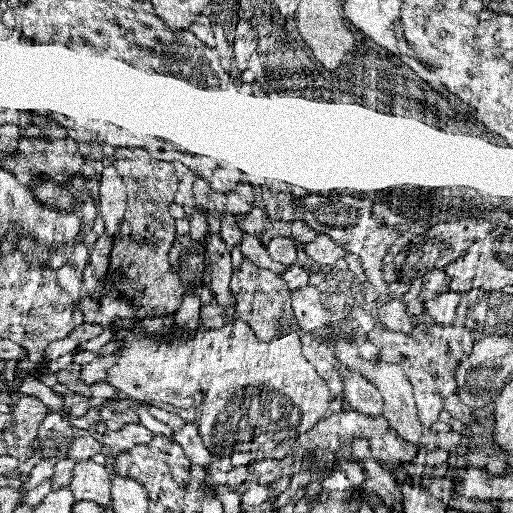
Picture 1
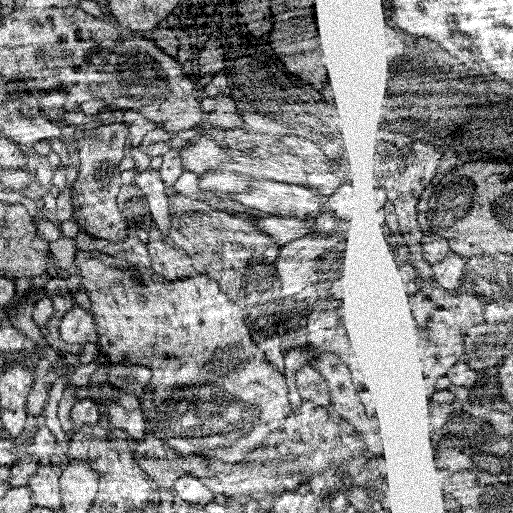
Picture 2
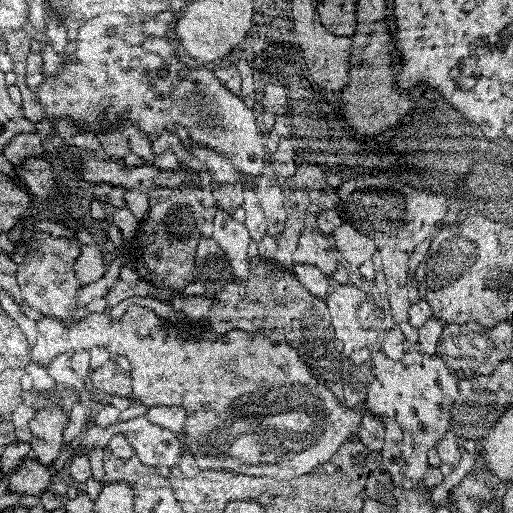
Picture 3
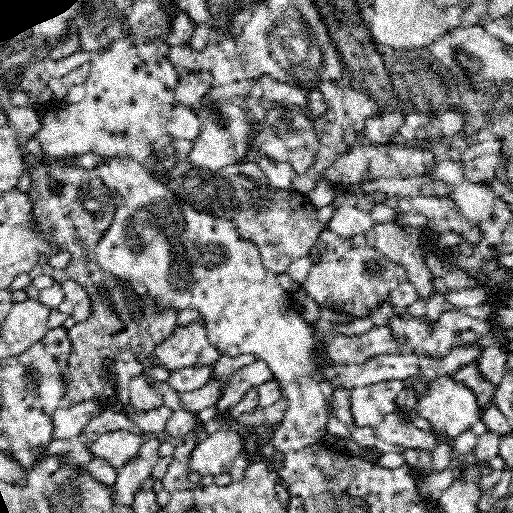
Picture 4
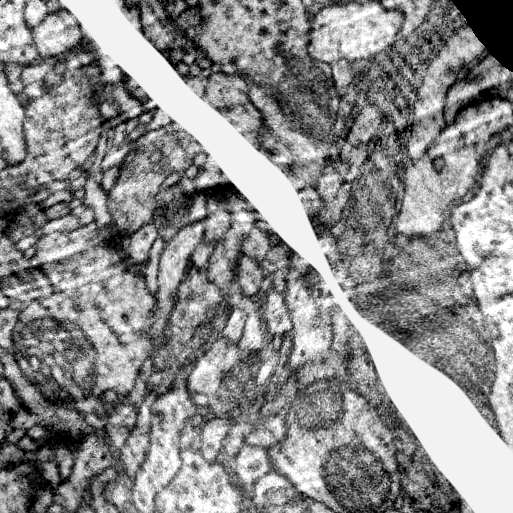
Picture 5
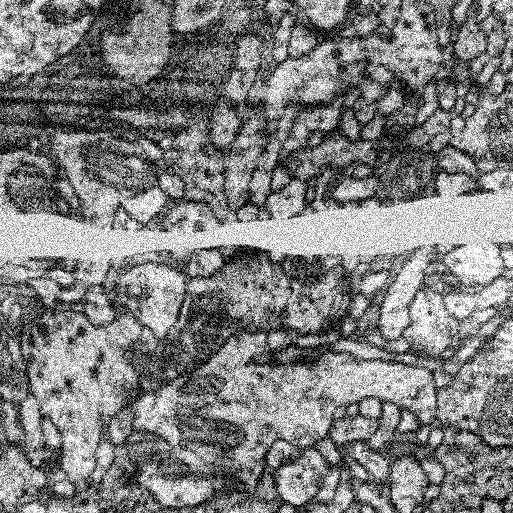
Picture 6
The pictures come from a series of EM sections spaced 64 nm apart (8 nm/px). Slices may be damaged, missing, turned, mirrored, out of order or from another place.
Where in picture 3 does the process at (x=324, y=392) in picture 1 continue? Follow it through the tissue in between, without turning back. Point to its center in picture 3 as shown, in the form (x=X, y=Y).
(x=242, y=384)

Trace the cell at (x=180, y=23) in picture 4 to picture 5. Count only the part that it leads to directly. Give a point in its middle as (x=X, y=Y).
(x=250, y=466)

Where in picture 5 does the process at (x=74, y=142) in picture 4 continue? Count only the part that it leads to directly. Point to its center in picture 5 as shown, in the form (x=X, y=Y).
(x=202, y=490)

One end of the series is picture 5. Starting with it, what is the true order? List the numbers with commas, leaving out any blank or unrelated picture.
5, 1, 2, 3, 6, 4

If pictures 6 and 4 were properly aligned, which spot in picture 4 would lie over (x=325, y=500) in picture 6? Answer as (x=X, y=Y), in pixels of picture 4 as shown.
(x=170, y=389)

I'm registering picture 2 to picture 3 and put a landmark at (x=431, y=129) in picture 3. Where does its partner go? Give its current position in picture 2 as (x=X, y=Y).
(x=436, y=74)

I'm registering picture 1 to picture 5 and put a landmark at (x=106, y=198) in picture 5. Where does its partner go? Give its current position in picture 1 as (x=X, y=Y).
(x=126, y=319)

